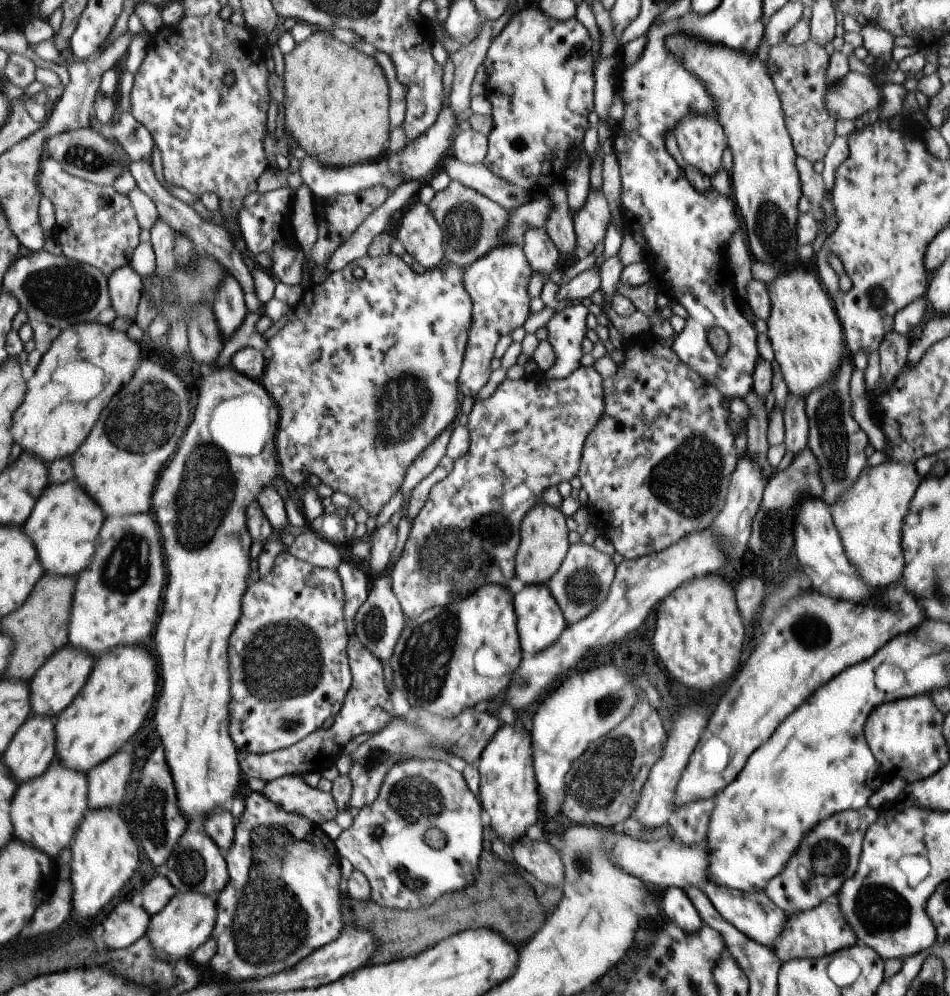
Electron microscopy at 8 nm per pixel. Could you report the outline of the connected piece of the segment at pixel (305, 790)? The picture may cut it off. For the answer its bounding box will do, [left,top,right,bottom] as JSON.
[263,775,341,826]

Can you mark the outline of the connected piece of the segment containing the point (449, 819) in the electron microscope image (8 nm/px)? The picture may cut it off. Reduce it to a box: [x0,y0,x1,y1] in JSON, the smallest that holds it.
[335,758,483,910]

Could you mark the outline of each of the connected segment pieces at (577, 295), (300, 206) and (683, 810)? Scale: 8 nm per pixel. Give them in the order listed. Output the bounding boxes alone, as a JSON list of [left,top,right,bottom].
[[556,257,604,301],[293,182,321,254],[670,799,713,845]]

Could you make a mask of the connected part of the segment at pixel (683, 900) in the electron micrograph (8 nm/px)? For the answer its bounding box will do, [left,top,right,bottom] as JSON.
[659,887,703,933]

